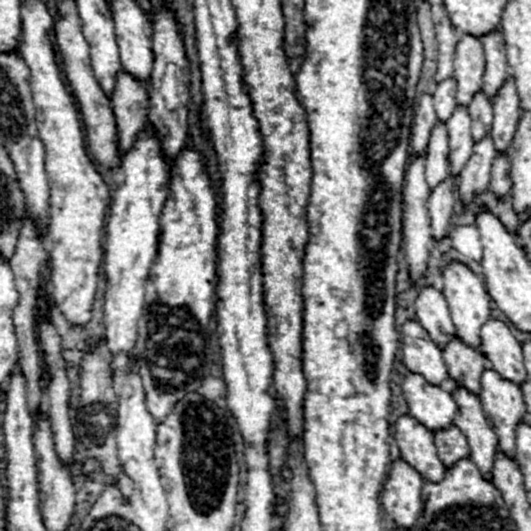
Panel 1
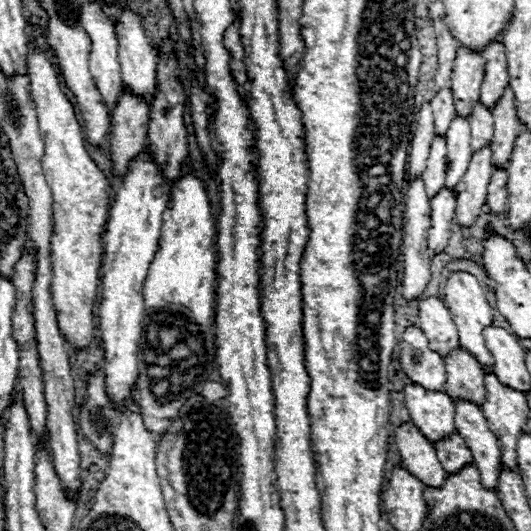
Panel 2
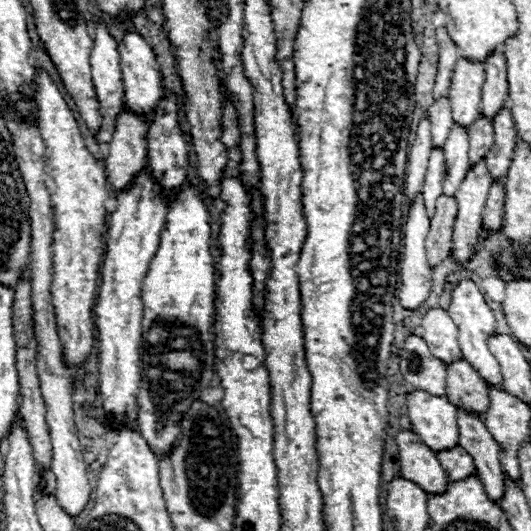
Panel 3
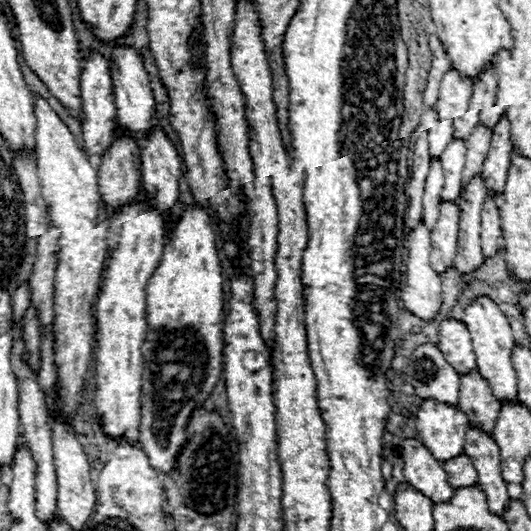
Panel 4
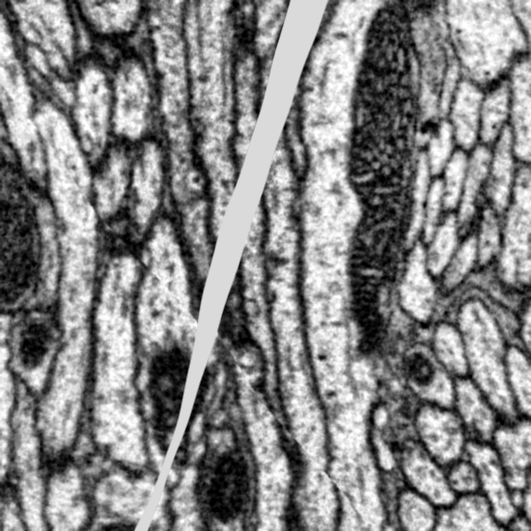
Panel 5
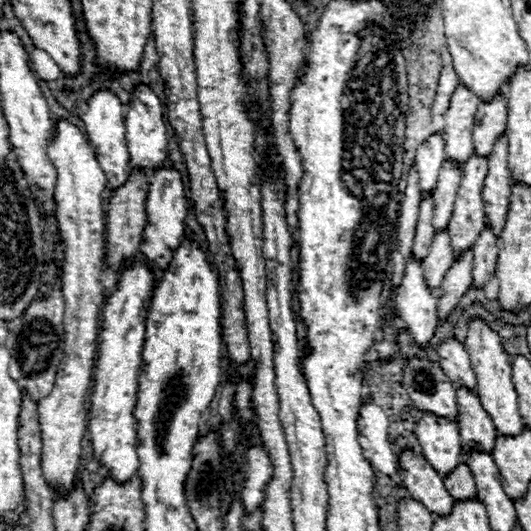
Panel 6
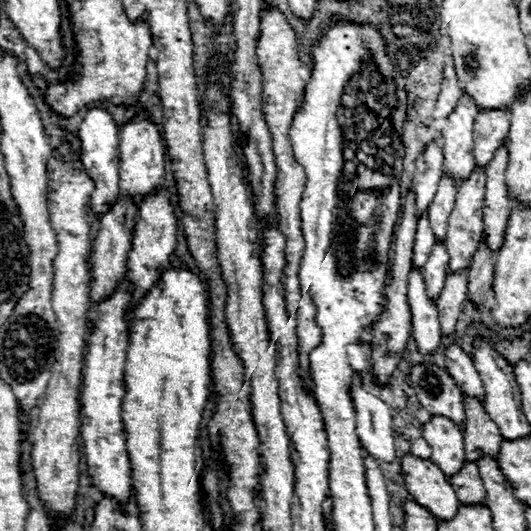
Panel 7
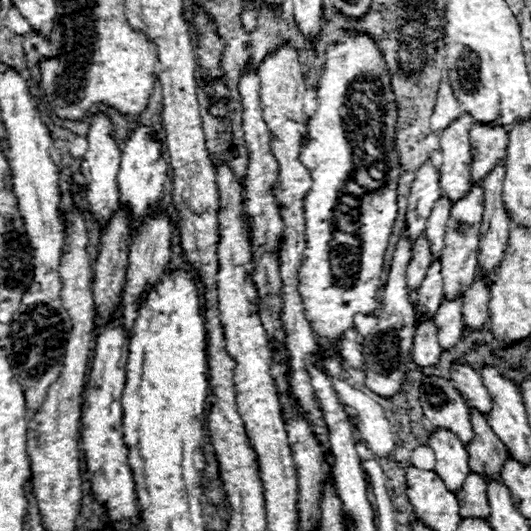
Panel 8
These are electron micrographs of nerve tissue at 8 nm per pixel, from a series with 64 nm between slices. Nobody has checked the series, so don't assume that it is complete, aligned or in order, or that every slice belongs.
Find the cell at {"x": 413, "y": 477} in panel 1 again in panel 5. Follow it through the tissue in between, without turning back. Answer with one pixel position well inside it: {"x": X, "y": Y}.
{"x": 417, "y": 515}

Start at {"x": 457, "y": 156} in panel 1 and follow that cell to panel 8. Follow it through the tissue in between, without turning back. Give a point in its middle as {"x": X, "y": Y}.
{"x": 438, "y": 219}

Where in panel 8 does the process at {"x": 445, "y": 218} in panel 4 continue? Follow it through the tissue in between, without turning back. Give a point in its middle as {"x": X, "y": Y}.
{"x": 431, "y": 292}

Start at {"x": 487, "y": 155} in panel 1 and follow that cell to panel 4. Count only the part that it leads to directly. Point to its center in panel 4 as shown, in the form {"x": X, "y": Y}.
{"x": 470, "y": 255}

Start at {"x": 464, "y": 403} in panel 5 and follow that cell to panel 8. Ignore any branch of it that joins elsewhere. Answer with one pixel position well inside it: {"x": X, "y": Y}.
{"x": 487, "y": 454}

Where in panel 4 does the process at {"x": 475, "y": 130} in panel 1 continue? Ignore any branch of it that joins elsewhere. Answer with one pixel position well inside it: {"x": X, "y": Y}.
{"x": 478, "y": 146}

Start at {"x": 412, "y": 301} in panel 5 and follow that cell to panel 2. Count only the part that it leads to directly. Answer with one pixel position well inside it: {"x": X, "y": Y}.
{"x": 415, "y": 249}

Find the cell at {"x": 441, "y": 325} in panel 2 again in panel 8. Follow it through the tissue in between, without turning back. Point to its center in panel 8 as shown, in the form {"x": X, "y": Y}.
{"x": 466, "y": 380}

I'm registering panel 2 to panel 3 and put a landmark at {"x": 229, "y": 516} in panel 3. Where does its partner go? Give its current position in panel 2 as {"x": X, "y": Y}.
{"x": 229, "y": 516}

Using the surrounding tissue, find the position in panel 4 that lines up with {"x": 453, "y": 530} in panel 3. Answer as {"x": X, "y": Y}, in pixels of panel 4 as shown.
{"x": 454, "y": 530}

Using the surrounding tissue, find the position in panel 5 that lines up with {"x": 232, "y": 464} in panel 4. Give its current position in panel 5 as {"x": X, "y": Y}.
{"x": 246, "y": 469}

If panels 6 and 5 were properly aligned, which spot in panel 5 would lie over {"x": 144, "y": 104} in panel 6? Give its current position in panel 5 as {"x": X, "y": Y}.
{"x": 132, "y": 95}

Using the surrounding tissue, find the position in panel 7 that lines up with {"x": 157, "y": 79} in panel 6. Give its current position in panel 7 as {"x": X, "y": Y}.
{"x": 156, "y": 85}

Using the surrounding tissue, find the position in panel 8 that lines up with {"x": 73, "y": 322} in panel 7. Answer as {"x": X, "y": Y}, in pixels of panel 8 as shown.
{"x": 81, "y": 313}

